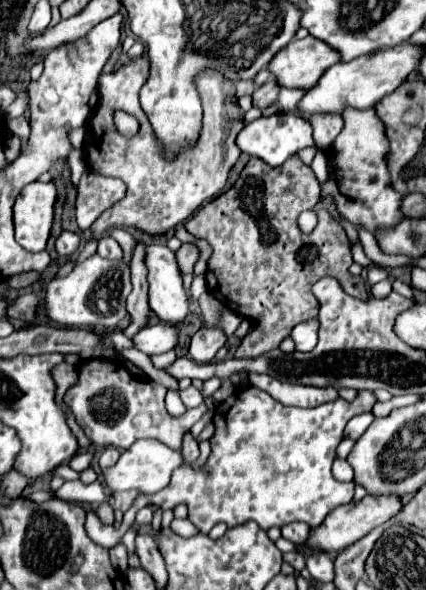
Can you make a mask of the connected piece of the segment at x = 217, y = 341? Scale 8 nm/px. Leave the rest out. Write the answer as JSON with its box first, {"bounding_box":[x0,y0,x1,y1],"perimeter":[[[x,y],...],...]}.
{"bounding_box":[189,326,227,364],"perimeter":[[[221,326],[215,328],[199,328],[193,338],[191,338],[191,346],[189,346],[189,354],[195,362],[207,364],[215,358],[217,350],[227,342],[227,336],[223,332]]]}

